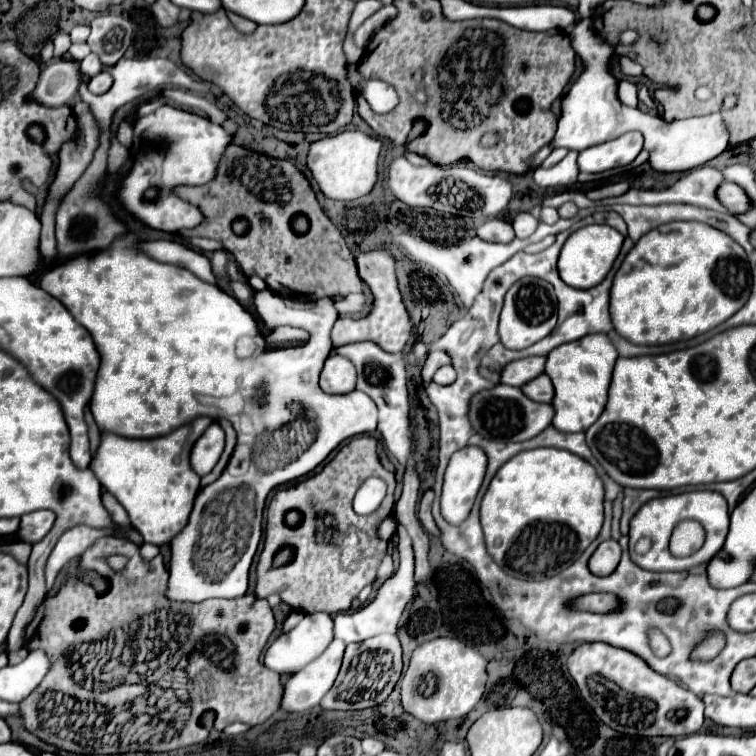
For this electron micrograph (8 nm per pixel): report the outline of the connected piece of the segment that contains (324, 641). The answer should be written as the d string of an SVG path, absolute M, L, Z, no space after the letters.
M328 613L304 615L292 633L286 633L286 639L274 639L266 651L264 663L276 673L296 673L322 655L332 639L332 617Z

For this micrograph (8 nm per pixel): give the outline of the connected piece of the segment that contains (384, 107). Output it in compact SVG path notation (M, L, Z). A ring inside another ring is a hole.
M350 65L348 71L350 71L350 81L354 85L354 91L364 93L366 101L370 103L370 107L376 113L388 113L390 109L396 107L398 95L388 83L384 83L384 81L364 81L356 71L356 65Z

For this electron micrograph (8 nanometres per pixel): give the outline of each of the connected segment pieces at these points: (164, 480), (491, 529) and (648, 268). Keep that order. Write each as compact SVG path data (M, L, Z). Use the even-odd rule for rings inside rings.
M196 417L158 439L124 439L112 433L100 433L100 445L90 469L100 485L122 503L132 527L142 533L146 543L168 543L186 525L200 489L200 477L190 467L190 449L210 423L210 417Z
M554 447L530 449L506 461L488 485L480 507L480 523L490 557L512 577L542 579L572 565L596 539L604 521L604 487L596 469L582 457Z
M674 221L638 241L622 261L610 289L610 319L616 333L634 345L666 345L702 335L744 307L750 297L750 267L744 249L726 233L696 221Z

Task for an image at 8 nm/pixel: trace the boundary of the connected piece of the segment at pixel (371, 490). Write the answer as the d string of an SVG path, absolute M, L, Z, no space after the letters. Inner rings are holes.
M370 477L356 493L354 497L354 511L358 515L370 515L374 513L382 499L386 495L386 483L382 479L376 479L376 477Z

